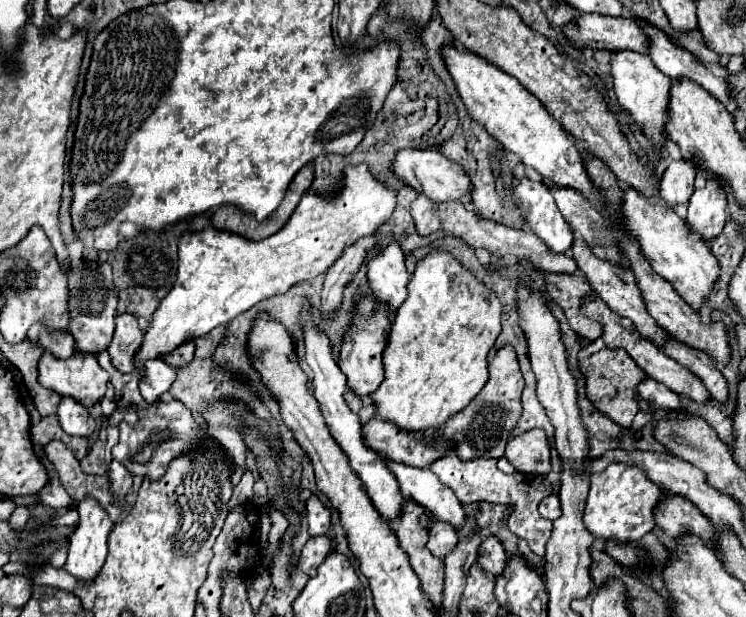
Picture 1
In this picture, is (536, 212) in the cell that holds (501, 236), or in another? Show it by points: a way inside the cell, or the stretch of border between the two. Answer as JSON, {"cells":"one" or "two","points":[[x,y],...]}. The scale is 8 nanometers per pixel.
{"cells":"two","points":[[525,227],[528,227],[537,235],[553,253],[565,254]]}

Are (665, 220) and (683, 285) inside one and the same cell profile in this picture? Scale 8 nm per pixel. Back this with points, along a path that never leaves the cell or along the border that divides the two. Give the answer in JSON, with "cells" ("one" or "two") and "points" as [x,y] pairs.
{"cells":"one","points":[[689,271]]}

